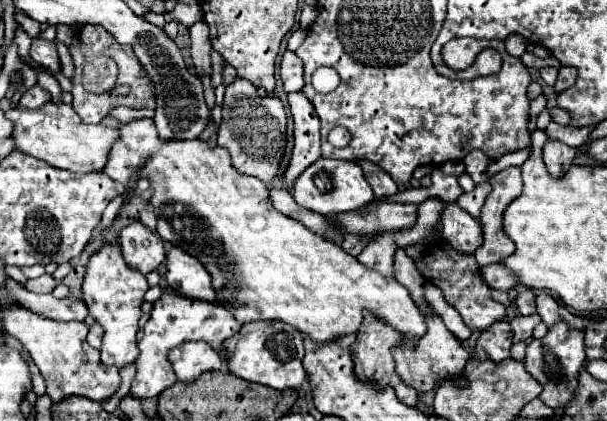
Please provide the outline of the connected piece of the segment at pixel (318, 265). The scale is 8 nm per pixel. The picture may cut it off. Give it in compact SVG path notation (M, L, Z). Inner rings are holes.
M153 120L121 124L119 130L121 138L111 150L105 174L117 182L129 182L135 172L149 178L155 188L155 216L159 218L157 234L165 242L203 262L205 270L211 274L211 284L219 294L219 304L243 306L243 312L233 312L241 324L255 320L281 320L307 334L313 342L325 344L359 332L363 310L367 310L371 316L393 326L411 346L415 346L419 336L427 332L425 318L405 286L401 286L395 278L385 278L379 272L365 268L333 240L313 234L301 222L279 214L267 196L267 186L259 178L239 174L231 166L231 158L225 148L209 148L203 140L161 142ZM143 160L147 160L147 164L139 170Z

